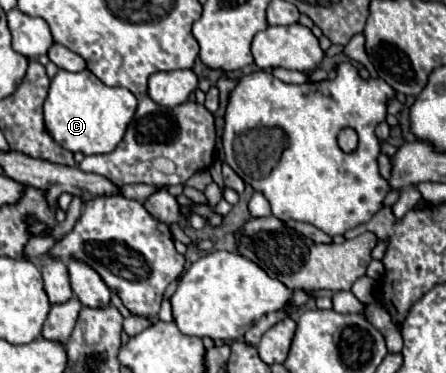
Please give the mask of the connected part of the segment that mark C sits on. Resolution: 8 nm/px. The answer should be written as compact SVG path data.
M60 70L52 82L44 102L44 122L50 136L70 152L108 154L112 152L136 112L136 96L126 88L112 88L102 84L90 70L66 72Z

